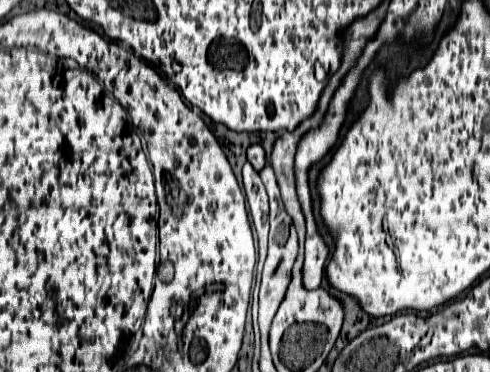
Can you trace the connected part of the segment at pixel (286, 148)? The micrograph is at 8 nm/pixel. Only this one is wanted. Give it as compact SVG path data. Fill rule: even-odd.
M317 110L311 118L303 120L303 124L299 124L293 132L285 132L285 130L279 132L277 140L273 142L271 156L269 156L269 162L271 162L273 170L275 170L277 184L279 184L279 190L281 190L281 200L285 202L287 214L293 218L295 230L299 234L299 242L305 240L305 218L303 218L297 194L295 194L295 186L293 186L293 144L297 148L299 138L307 130L317 126L319 122L321 120L319 120L319 110Z

